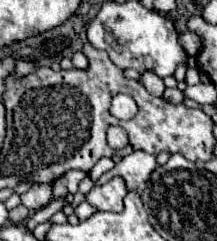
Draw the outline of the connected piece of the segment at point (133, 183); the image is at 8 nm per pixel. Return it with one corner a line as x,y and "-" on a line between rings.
132,152
128,156
122,158
122,162
118,162
114,166
114,170
110,170
103,174
98,181
97,185
105,184
114,176
122,176
126,180
126,188
128,190
136,190
142,192
146,186
146,180
150,178
150,174
156,168
156,158
148,152

